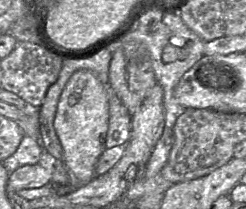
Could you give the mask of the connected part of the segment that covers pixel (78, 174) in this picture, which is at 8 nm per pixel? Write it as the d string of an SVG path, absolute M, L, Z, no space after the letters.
M79 70L72 74L70 79L66 83L66 85L63 89L63 92L60 96L56 115L55 115L54 126L55 126L55 130L57 132L58 138L59 138L60 143L63 148L63 153L64 153L63 162L66 165L66 167L70 173L70 184L69 185L55 185L55 186L74 186L74 188L78 188L82 185L89 183L93 178L97 177L95 168L96 168L96 164L98 162L98 158L100 157L102 152L106 149L105 141L106 141L107 132L108 132L108 128L109 128L109 100L108 100L107 92L106 92L103 84L101 83L101 81L96 77L96 75L92 71Z

